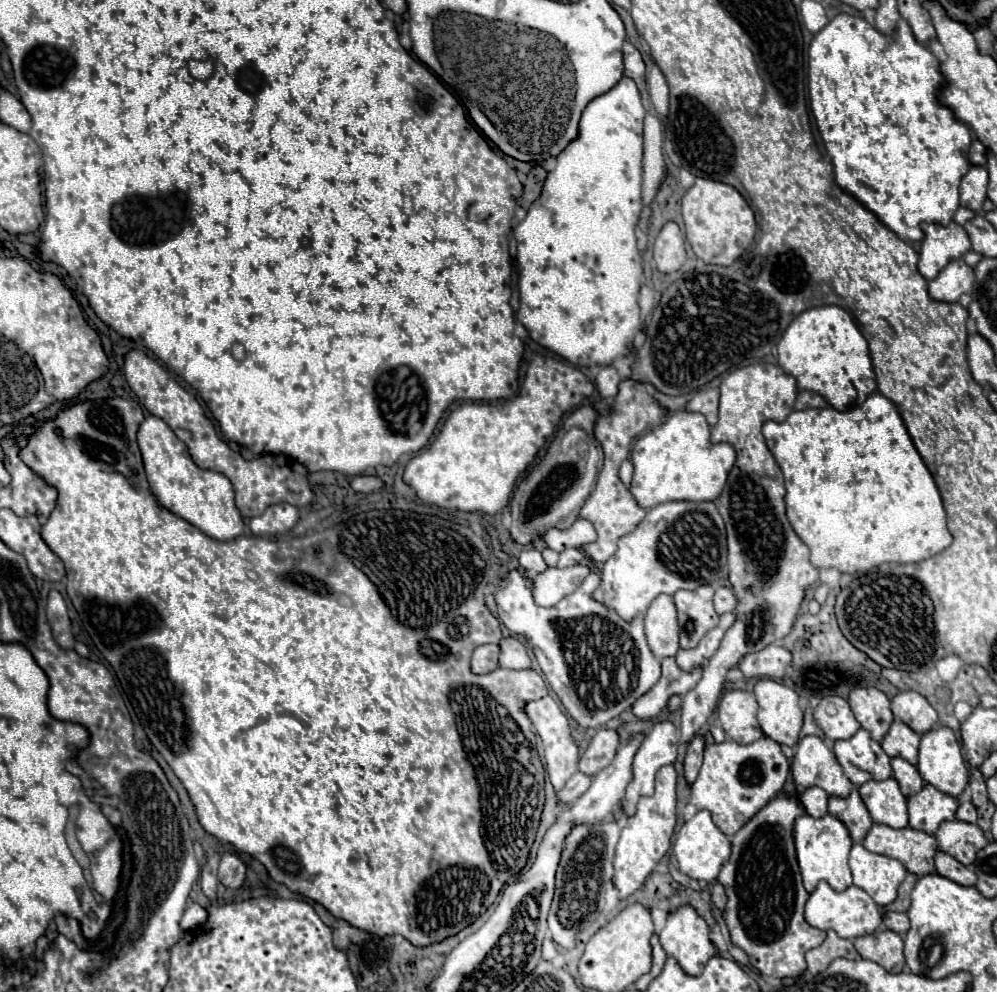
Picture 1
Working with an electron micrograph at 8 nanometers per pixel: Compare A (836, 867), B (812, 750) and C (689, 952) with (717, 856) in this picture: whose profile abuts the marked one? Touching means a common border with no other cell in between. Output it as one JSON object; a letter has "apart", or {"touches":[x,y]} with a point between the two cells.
{"A":"apart","B":"apart","C":"apart"}

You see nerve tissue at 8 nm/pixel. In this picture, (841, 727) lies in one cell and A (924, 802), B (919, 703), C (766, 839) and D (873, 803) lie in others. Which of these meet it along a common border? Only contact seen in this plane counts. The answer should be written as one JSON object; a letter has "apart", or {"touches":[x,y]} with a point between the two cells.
{"A":"apart","B":"apart","C":"apart","D":"apart"}

